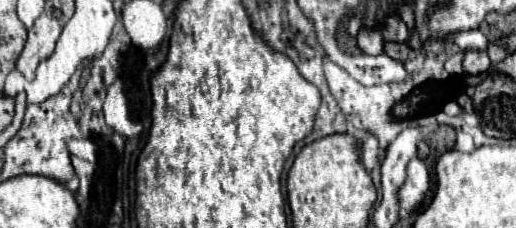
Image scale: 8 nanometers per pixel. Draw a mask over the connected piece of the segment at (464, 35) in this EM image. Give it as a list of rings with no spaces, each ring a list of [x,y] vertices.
[[[469,30],[469,32],[451,32],[447,38],[447,42],[457,44],[461,50],[485,50],[487,46],[487,38],[485,34],[481,34],[479,30]]]

